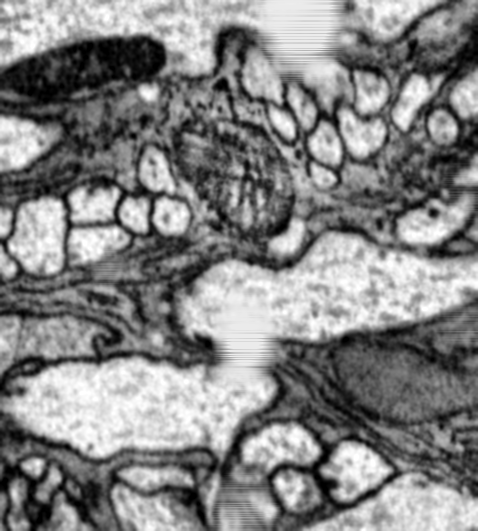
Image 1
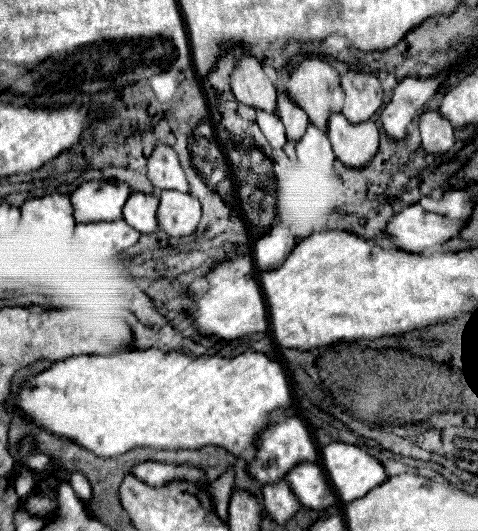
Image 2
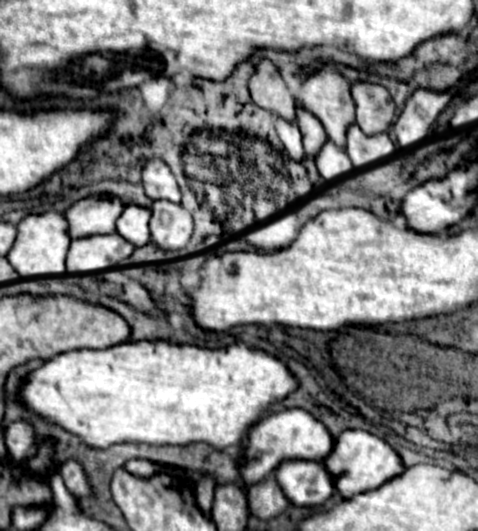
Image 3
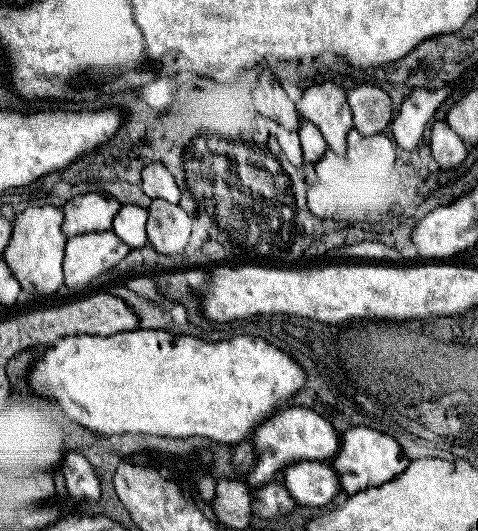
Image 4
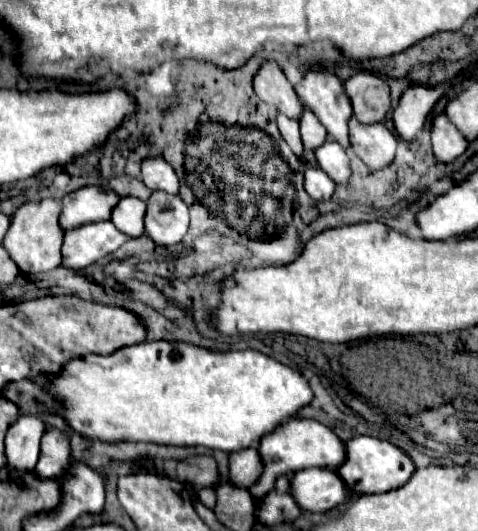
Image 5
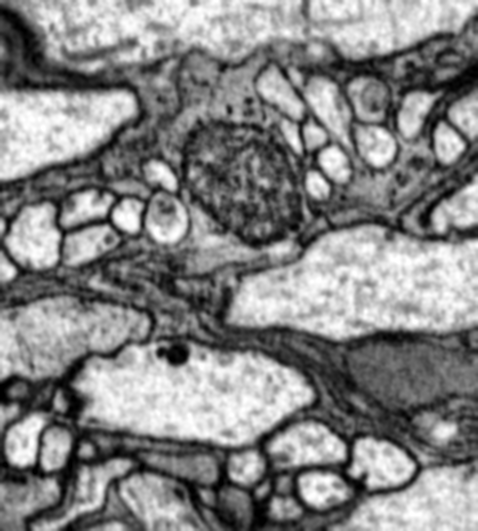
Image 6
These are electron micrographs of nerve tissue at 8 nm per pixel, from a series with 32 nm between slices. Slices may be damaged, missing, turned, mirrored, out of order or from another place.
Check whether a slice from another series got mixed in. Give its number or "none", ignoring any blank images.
none

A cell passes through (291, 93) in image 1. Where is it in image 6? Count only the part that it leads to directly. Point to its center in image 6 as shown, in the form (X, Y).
(314, 136)

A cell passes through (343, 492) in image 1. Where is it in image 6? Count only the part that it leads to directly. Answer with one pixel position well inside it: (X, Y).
(378, 464)

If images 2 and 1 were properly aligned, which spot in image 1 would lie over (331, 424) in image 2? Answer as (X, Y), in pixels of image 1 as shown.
(346, 419)

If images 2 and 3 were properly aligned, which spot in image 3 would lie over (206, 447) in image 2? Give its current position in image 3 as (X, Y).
(191, 444)

